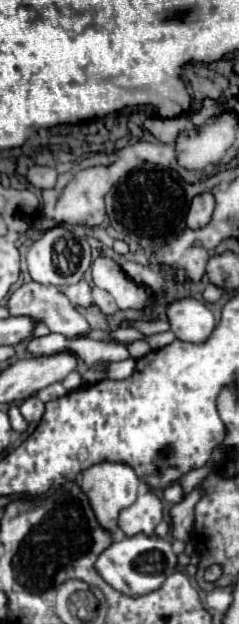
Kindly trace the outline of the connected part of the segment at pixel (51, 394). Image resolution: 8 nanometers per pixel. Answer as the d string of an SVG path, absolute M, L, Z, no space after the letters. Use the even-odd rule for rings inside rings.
M55 382L55 384L51 384L51 386L47 386L47 388L43 388L43 390L37 392L37 396L39 396L43 402L57 400L57 398L61 398L63 394L67 394L67 390L65 390L65 386L63 386L61 382Z

